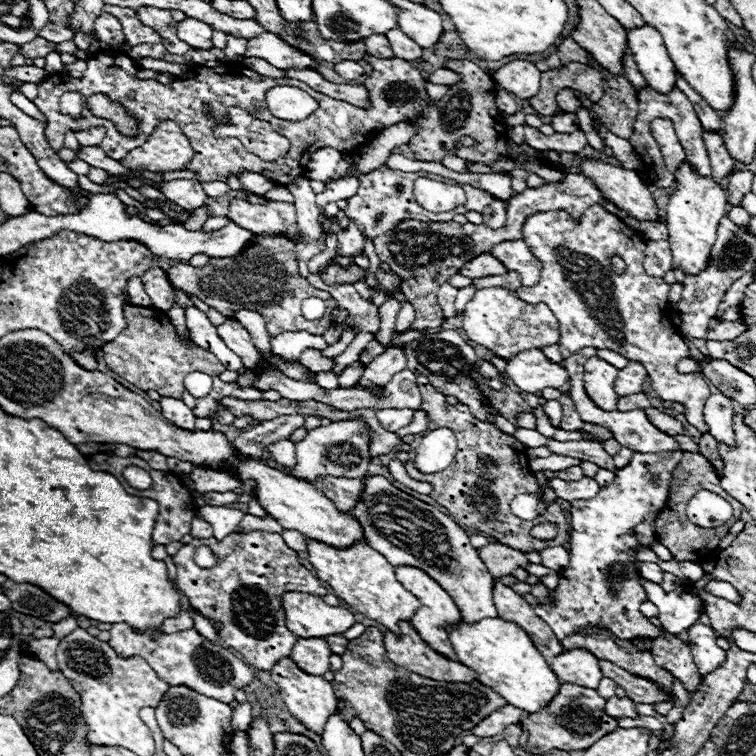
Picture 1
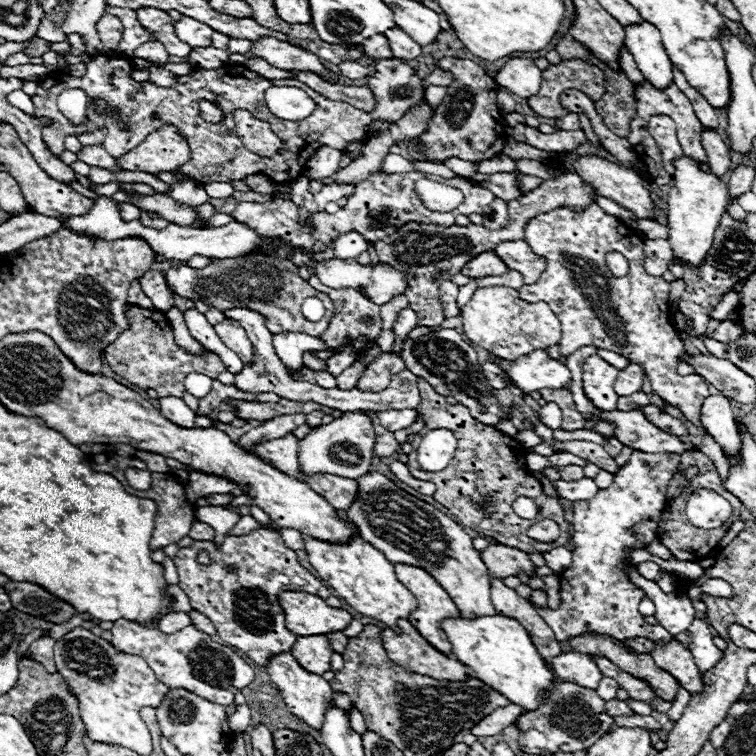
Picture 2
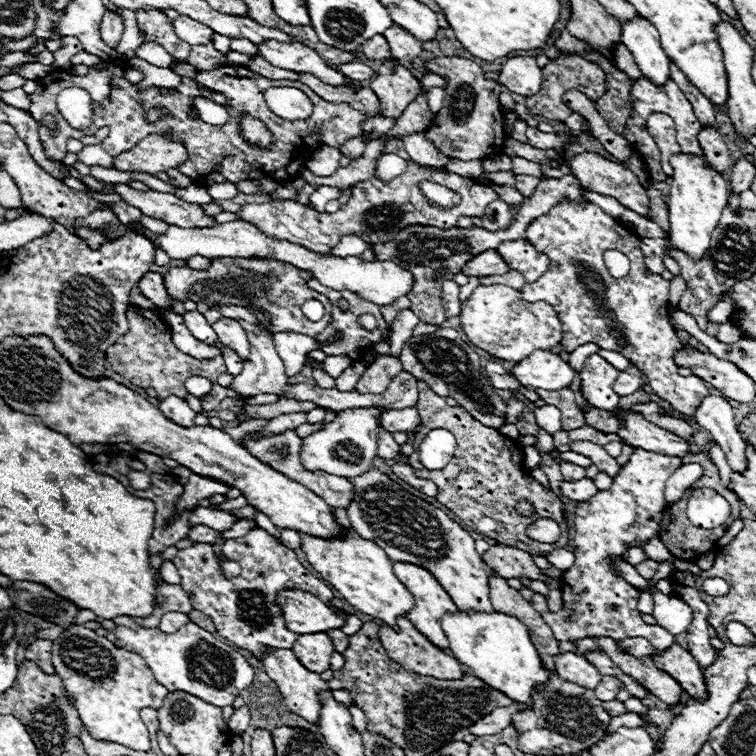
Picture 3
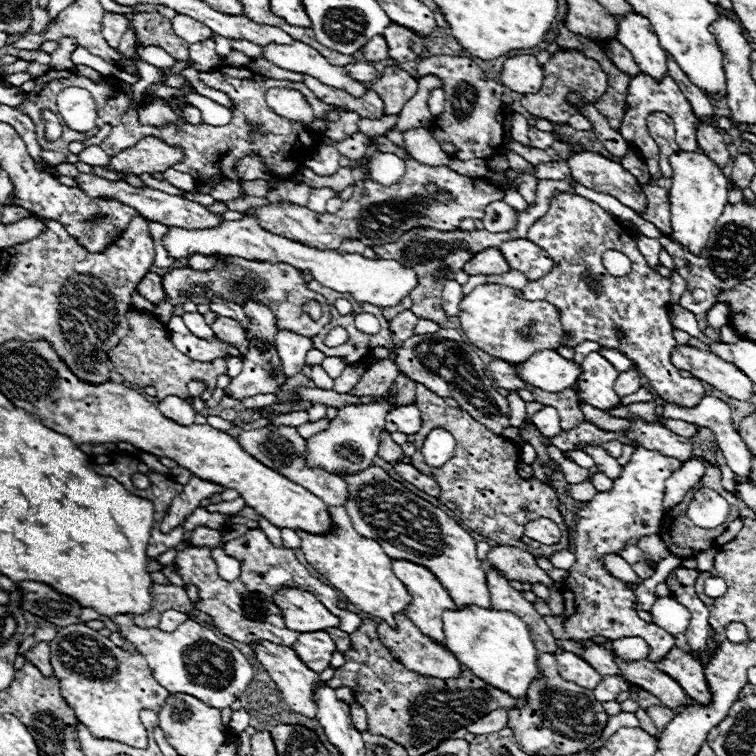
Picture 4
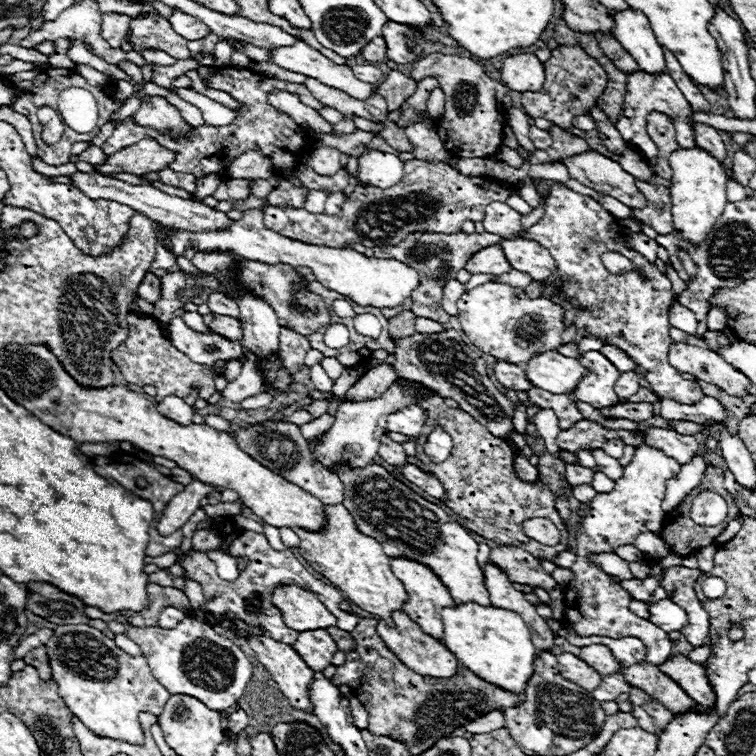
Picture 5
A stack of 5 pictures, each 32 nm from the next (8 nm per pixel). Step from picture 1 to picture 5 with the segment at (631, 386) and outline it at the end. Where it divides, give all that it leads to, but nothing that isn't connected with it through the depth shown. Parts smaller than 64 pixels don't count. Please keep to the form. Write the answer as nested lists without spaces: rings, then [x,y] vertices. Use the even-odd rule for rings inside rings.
[[[634,370],[620,374],[620,380],[616,380],[616,388],[614,388],[614,392],[620,396],[620,400],[638,392],[638,388],[640,388],[638,380],[640,380],[640,376]]]

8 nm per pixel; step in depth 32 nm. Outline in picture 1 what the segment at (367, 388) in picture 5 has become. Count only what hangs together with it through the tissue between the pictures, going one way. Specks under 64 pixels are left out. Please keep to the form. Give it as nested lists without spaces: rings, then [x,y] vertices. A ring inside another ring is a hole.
[[[388,348],[384,354],[376,356],[366,368],[364,368],[364,376],[360,378],[360,386],[368,386],[368,384],[378,384],[378,386],[386,386],[392,376],[400,370],[406,368],[406,354],[404,348]]]

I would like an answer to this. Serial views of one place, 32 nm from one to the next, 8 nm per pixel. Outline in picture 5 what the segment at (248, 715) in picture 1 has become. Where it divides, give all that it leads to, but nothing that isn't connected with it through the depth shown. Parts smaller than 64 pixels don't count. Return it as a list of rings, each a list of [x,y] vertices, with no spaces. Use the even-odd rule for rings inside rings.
[[[236,710],[236,712],[230,714],[230,718],[228,718],[228,726],[226,726],[226,728],[228,728],[230,732],[238,734],[238,732],[242,732],[246,726],[248,726],[248,714],[242,712],[242,710]]]

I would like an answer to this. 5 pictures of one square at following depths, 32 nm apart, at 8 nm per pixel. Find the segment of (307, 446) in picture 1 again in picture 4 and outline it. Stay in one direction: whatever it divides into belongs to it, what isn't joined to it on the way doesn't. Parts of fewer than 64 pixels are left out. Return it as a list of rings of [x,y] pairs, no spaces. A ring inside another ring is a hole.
[[[388,404],[340,408],[338,416],[330,422],[326,430],[306,440],[306,464],[310,468],[324,468],[326,472],[336,472],[340,476],[362,472],[372,464],[372,458],[378,452],[378,436],[384,430],[384,416],[390,410],[394,408]]]

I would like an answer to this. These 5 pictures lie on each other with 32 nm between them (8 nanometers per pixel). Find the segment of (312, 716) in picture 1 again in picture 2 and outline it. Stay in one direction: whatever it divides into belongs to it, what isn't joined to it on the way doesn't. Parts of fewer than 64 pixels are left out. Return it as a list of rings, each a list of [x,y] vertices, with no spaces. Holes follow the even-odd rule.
[[[280,654],[280,656],[276,656],[276,658],[270,662],[270,666],[268,666],[268,674],[270,674],[270,678],[276,682],[276,686],[280,688],[282,700],[286,702],[288,710],[290,710],[294,716],[300,716],[300,720],[304,720],[308,726],[320,730],[322,724],[324,724],[326,710],[330,708],[330,704],[334,704],[330,684],[328,684],[322,676],[306,672],[306,670],[292,658],[292,654]]]

